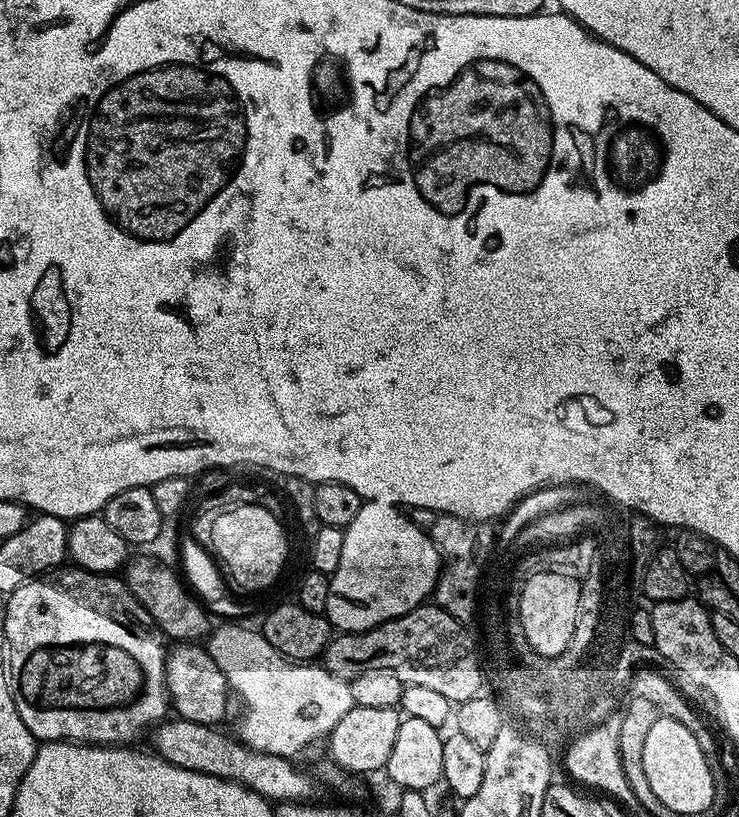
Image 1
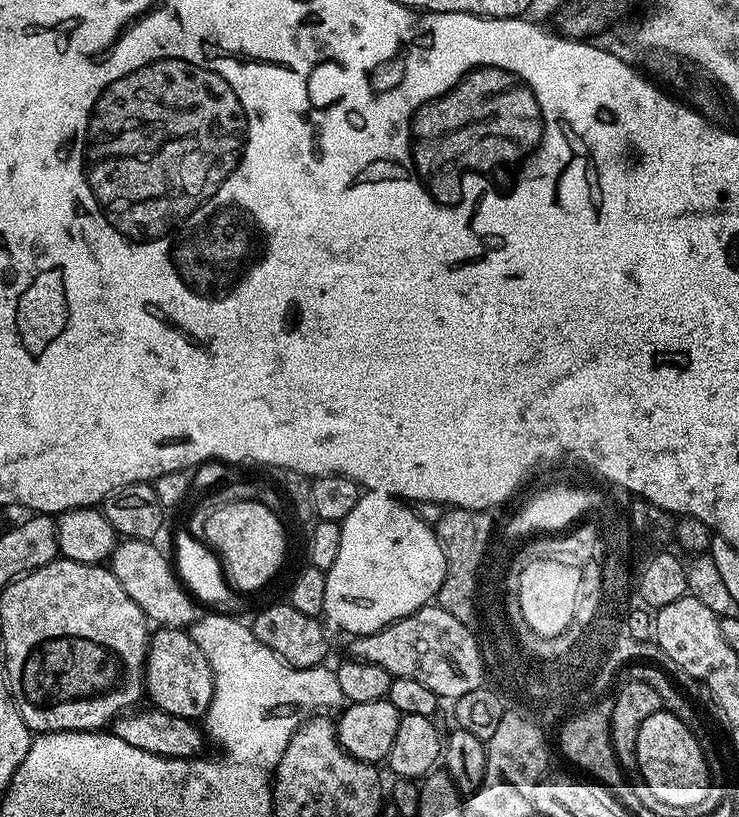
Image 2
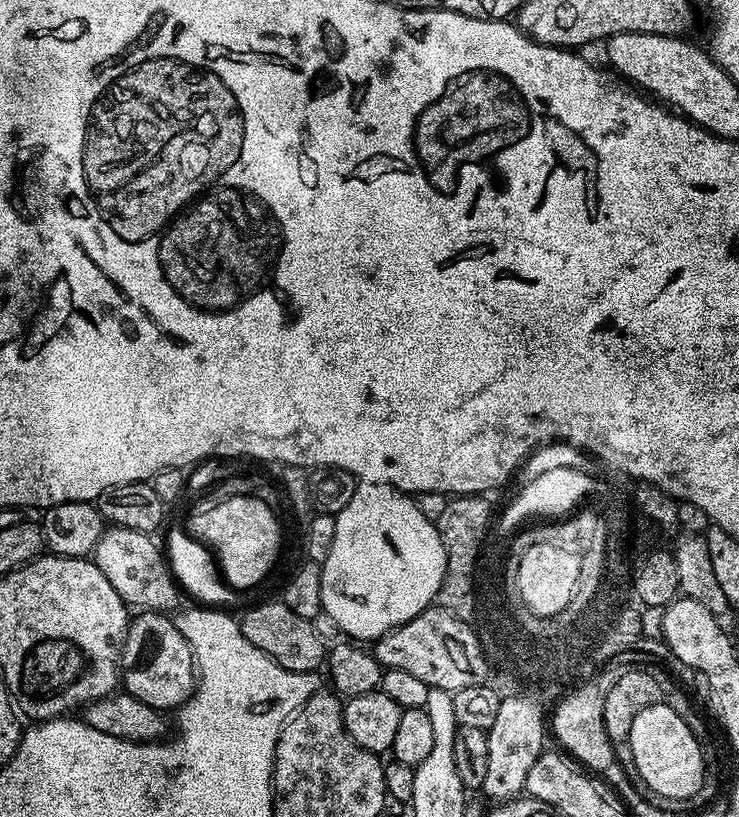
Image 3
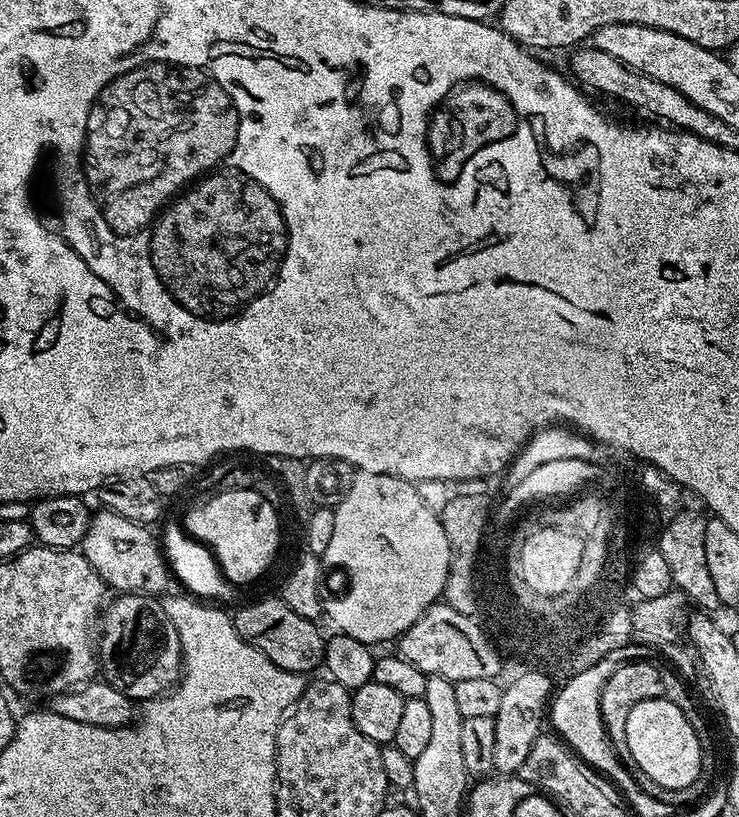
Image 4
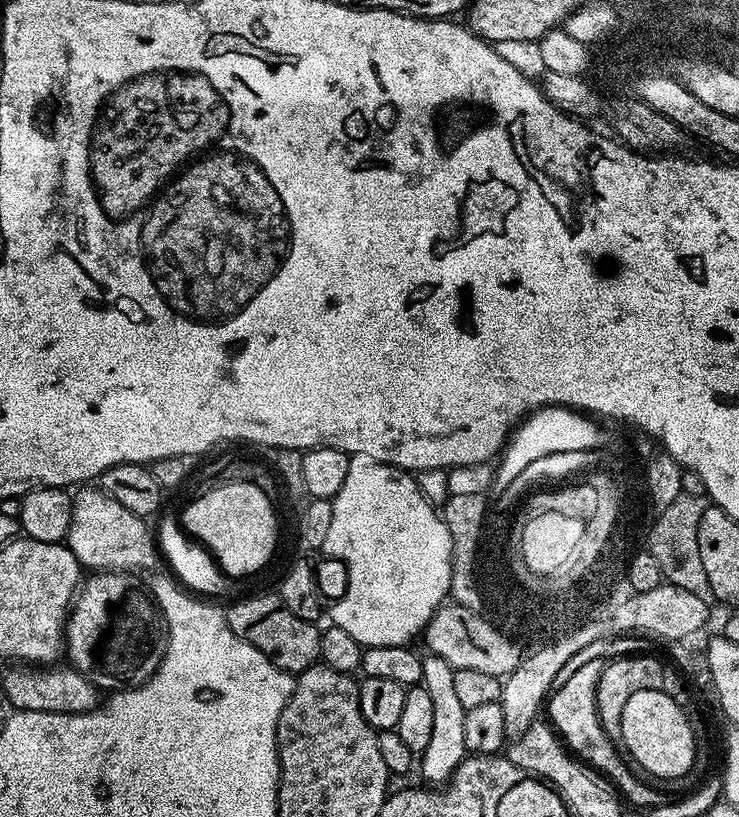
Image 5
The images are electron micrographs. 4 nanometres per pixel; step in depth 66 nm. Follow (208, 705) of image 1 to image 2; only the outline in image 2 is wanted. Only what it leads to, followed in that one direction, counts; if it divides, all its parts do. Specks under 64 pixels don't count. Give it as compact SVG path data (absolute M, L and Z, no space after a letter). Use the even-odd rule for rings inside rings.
M157 627L151 633L148 657L144 660L144 687L147 699L166 714L178 714L178 718L193 722L203 717L212 701L214 678L210 662L206 662L206 654L194 642L191 631Z

